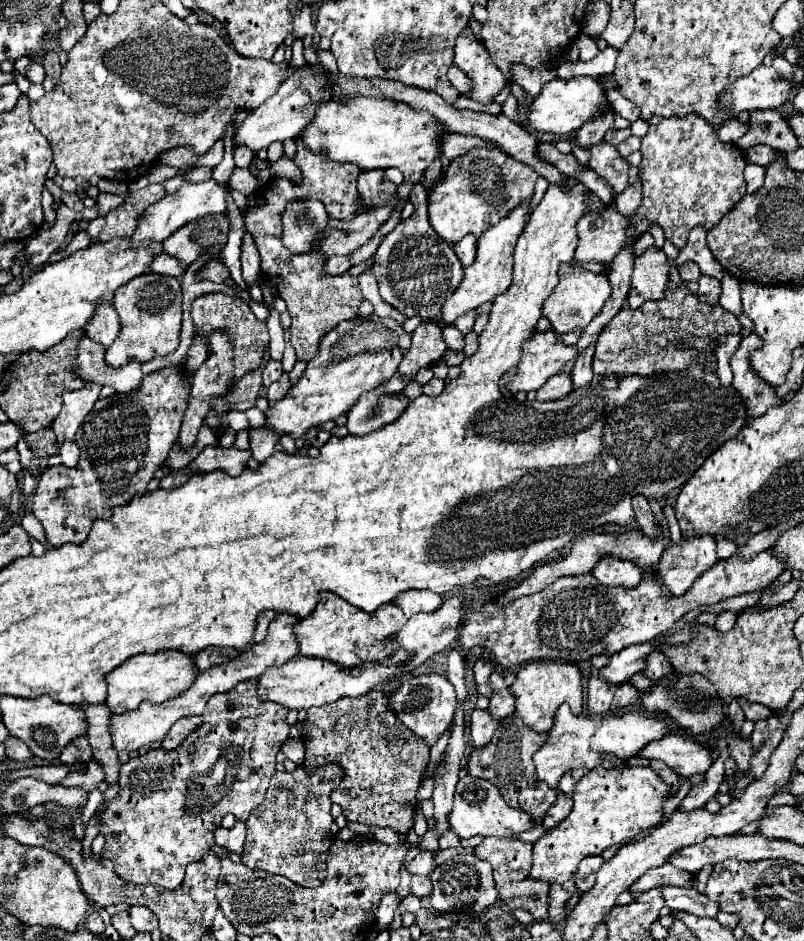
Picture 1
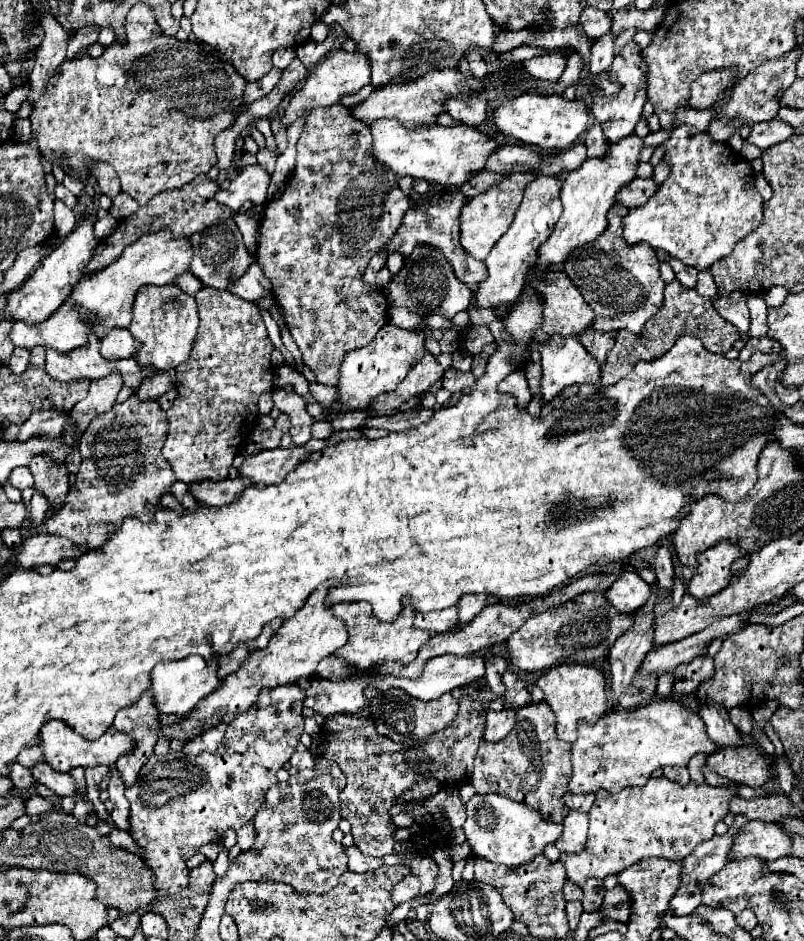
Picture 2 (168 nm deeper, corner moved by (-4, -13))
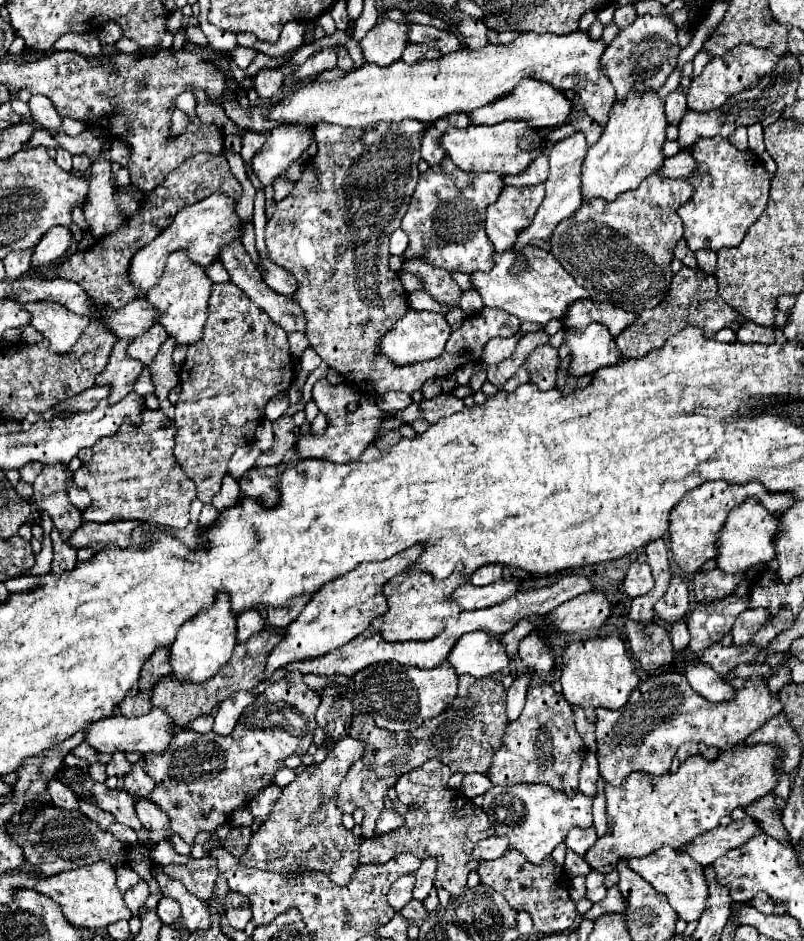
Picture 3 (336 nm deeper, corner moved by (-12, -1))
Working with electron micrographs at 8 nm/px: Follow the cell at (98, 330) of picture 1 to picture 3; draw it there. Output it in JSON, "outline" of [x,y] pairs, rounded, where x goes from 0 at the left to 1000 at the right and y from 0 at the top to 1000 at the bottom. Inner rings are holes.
{"outline":[[[192,344],[179,357],[167,359],[167,363],[159,368],[159,376],[167,383],[174,383],[179,389],[187,389],[187,385],[192,385],[197,370],[206,363],[206,359],[209,359],[206,349],[201,344]]]}

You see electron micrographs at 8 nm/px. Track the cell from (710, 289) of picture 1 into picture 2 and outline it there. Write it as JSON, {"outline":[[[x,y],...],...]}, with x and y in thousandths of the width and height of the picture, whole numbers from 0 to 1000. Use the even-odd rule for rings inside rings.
{"outline":[[[873,287],[871,291],[868,291],[868,302],[866,302],[866,310],[868,312],[873,312],[876,317],[891,317],[891,312],[893,312],[893,306],[891,306],[891,302],[888,302],[888,298],[886,298],[886,291],[883,291],[883,287]]]}

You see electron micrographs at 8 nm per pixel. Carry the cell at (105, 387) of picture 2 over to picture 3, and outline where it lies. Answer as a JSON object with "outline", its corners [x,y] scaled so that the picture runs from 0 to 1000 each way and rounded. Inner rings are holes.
{"outline":[[[162,359],[147,361],[142,366],[139,376],[137,376],[134,389],[119,400],[122,410],[139,408],[139,414],[137,414],[137,421],[134,421],[137,427],[147,427],[157,419],[162,419],[167,414],[167,406],[172,404],[172,400],[179,393],[177,385],[172,385],[172,383],[167,383],[157,376],[162,363],[164,363]]]}

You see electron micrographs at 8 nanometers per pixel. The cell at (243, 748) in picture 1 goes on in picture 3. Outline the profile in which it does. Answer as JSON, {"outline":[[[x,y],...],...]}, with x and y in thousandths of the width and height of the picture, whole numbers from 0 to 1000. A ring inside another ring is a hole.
{"outline":[[[361,714],[358,721],[346,723],[343,727],[333,729],[333,735],[323,738],[316,748],[311,748],[289,780],[269,782],[264,778],[246,780],[241,776],[224,776],[216,786],[211,789],[206,801],[182,801],[179,803],[179,818],[184,825],[194,829],[194,837],[189,842],[189,852],[197,854],[214,871],[211,880],[221,886],[229,895],[241,897],[241,891],[249,882],[269,882],[274,876],[286,871],[286,865],[306,857],[323,837],[338,833],[343,818],[353,814],[353,808],[363,801],[378,803],[388,791],[388,782],[393,778],[393,755],[398,750],[398,738],[376,723],[373,714]]]}

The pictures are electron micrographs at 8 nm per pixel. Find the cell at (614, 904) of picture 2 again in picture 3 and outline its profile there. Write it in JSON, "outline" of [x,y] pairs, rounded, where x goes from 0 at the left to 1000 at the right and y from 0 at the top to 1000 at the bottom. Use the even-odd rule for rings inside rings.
{"outline":[[[761,942],[756,946],[754,954],[749,959],[739,961],[724,976],[726,978],[741,978],[744,973],[749,973],[754,969],[776,969],[776,967],[779,967],[779,961],[776,961],[776,954],[774,954],[771,946],[769,946],[769,942]]]}

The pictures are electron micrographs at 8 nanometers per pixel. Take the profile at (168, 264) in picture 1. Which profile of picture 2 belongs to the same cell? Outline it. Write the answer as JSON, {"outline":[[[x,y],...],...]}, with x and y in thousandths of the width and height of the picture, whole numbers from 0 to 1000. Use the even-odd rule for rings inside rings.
{"outline":[[[231,289],[231,291],[224,291],[221,295],[219,295],[219,300],[216,300],[219,304],[224,304],[231,312],[236,312],[236,315],[241,315],[249,306],[251,306],[251,300],[241,293],[241,291],[236,291],[236,289]]]}

